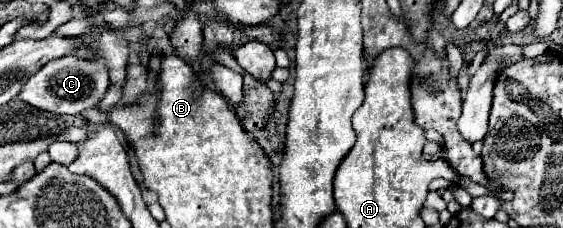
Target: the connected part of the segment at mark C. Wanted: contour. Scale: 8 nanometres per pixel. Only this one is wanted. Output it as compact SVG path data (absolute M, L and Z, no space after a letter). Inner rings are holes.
M65 55L63 59L53 59L43 65L19 91L19 99L29 103L35 109L55 113L55 115L79 115L83 109L95 107L107 89L109 77L107 69L99 63L89 63L83 59L75 59L73 55Z

